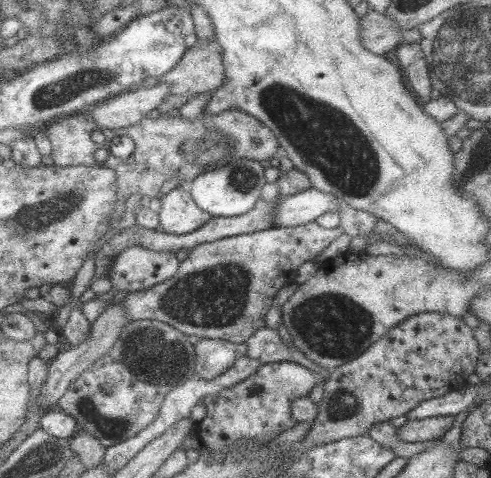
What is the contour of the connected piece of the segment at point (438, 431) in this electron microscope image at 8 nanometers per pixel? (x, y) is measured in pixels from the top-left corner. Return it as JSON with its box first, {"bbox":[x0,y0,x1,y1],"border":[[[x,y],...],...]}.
{"bbox":[396,415,454,443],"border":[[[444,415],[438,417],[427,417],[421,420],[410,420],[396,428],[398,438],[410,443],[420,443],[442,438],[445,433],[452,428],[454,415]]]}

